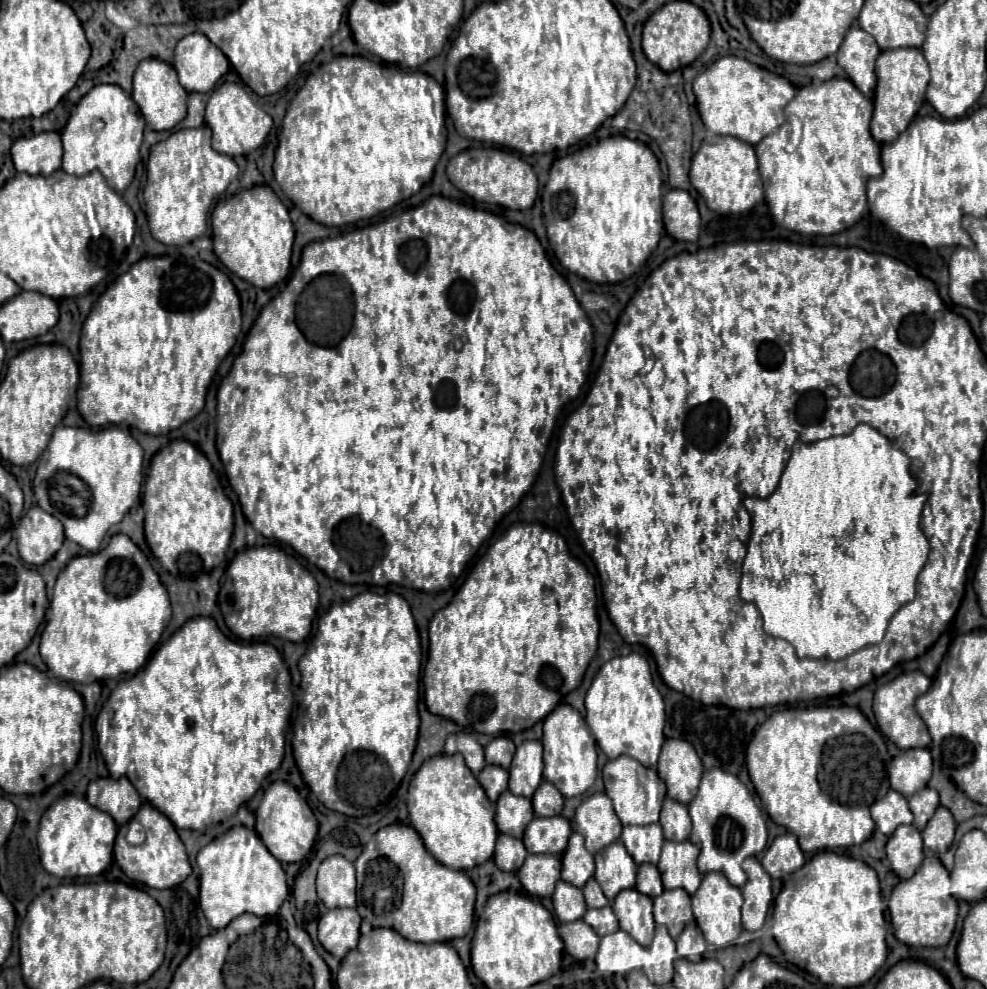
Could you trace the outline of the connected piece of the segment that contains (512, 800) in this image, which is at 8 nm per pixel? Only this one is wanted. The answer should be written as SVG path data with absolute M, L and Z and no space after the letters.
M509 791L501 793L501 797L495 803L495 823L501 833L521 837L531 819L533 819L533 807L529 799L517 797Z

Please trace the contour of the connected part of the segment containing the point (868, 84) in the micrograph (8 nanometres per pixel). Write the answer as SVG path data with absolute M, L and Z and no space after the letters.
M851 27L837 51L839 67L847 71L855 87L865 97L873 97L873 87L877 85L875 59L879 51L881 49L877 47L875 39L867 35L861 27Z

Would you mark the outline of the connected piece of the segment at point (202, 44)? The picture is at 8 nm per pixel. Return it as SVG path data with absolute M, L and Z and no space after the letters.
M185 35L175 45L175 71L189 93L207 93L229 69L229 59L203 35Z

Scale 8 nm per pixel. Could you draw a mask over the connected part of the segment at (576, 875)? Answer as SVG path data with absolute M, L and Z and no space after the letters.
M573 833L569 837L567 851L563 853L563 869L561 869L561 879L565 883L573 883L573 887L583 887L587 879L593 877L595 865L593 865L593 855L585 851L583 839L579 833Z

